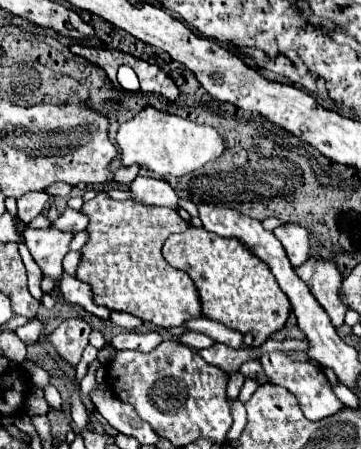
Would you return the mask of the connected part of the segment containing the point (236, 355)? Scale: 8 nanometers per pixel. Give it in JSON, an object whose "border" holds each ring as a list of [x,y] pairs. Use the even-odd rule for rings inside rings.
{"border":[[[267,340],[263,346],[249,346],[249,348],[243,348],[241,352],[239,350],[231,350],[229,346],[223,346],[223,344],[213,344],[211,348],[207,350],[199,350],[199,356],[221,368],[223,372],[227,374],[233,374],[241,368],[241,364],[245,364],[247,360],[251,358],[261,358],[263,354],[267,352],[275,352],[275,350],[307,350],[307,342],[299,342],[299,340],[283,340],[283,342],[275,342],[275,340]]]}

